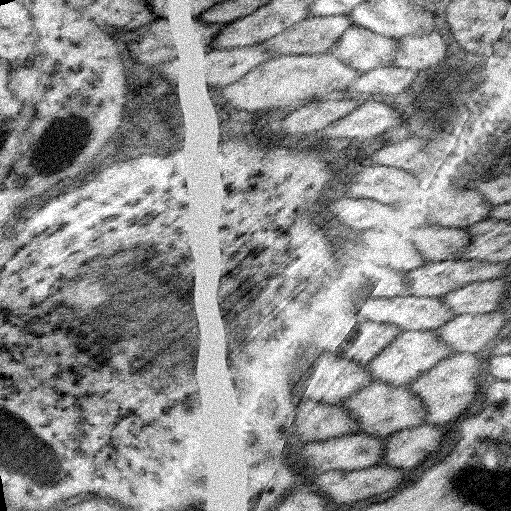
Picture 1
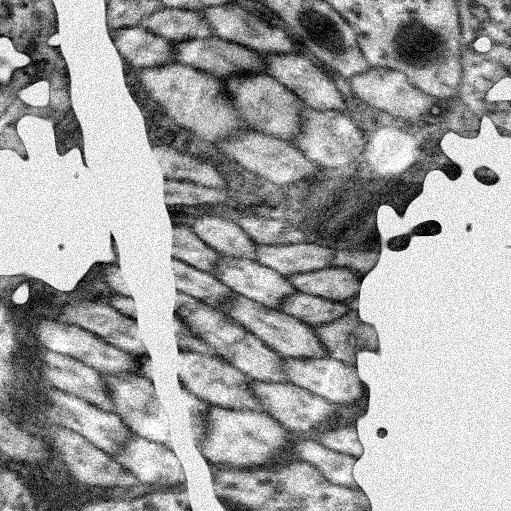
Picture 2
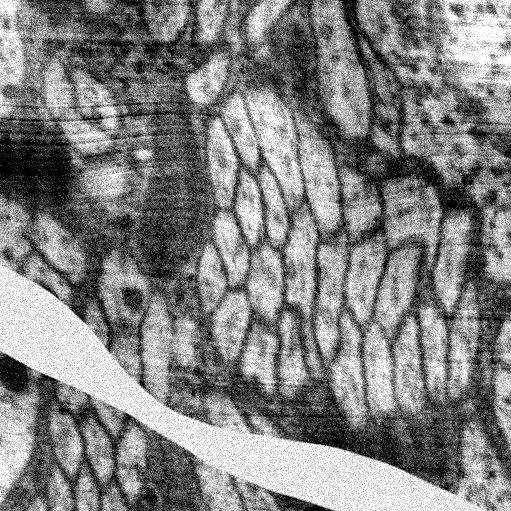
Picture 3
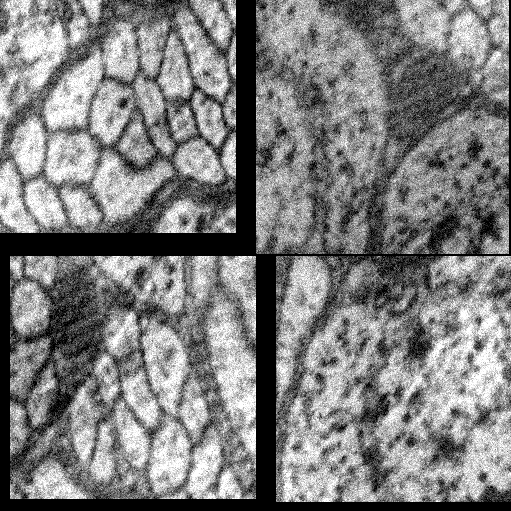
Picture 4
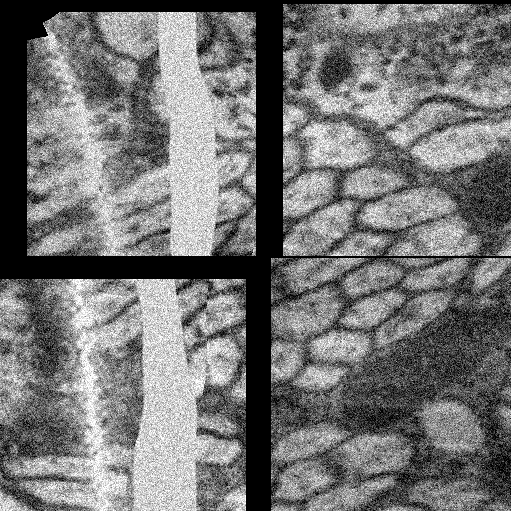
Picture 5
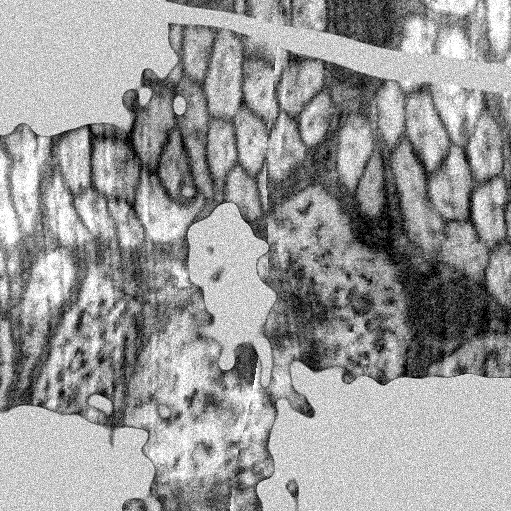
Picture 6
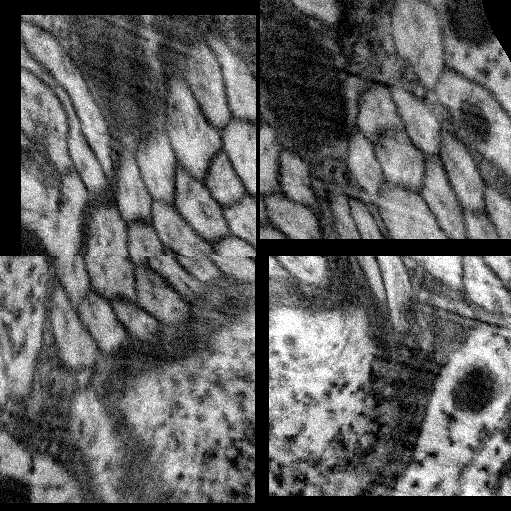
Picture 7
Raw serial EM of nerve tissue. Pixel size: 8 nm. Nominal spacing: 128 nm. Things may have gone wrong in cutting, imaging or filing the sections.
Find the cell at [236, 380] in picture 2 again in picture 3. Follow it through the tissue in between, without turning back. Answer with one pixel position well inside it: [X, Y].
[367, 260]

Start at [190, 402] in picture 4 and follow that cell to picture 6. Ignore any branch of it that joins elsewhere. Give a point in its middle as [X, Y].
[485, 151]

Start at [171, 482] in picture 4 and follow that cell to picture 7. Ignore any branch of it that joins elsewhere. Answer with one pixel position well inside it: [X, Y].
[440, 197]

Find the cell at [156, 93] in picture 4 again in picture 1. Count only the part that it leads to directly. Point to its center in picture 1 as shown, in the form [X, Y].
[409, 312]

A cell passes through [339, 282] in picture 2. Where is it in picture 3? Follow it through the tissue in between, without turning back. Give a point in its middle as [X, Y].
[248, 210]

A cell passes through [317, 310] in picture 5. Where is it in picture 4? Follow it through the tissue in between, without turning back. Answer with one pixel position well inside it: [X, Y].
[212, 128]

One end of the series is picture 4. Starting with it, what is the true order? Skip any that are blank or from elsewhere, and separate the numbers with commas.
4, 6, 1, 7, 2, 5, 3

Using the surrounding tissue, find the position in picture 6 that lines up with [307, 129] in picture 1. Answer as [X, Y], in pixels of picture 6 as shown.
[363, 226]

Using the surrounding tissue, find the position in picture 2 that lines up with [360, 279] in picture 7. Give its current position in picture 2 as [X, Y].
[177, 212]

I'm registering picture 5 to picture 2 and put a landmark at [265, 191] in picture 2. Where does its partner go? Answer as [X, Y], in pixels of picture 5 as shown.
[324, 404]

